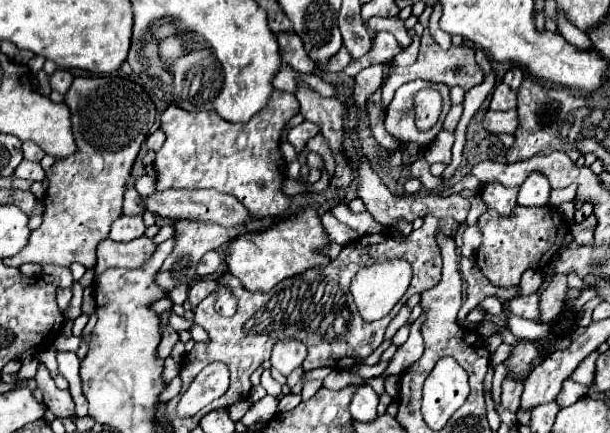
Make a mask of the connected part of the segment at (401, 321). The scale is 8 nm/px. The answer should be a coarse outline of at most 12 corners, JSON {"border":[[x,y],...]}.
{"border":[[404,304],[385,332],[392,339],[408,321],[411,310]]}

